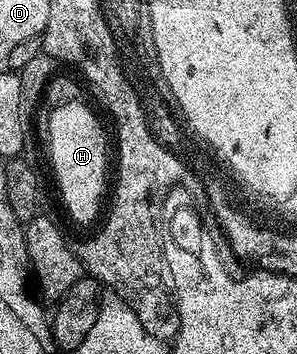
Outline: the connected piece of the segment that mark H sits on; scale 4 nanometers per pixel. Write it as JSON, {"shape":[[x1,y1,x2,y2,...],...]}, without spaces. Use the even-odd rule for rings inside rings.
{"shape":[[82,99,74,100,73,102,65,102,64,104,56,104,54,107,50,109,51,113,47,116,47,152,51,155,51,168,55,171,55,184,59,187,59,196,63,199,63,204,67,207,67,212,72,216,73,219,76,220,79,224,91,224,95,219,98,221,101,216,101,209,105,204,105,196,103,200,103,191,108,191,109,188,109,176,107,180,107,144,109,148,109,136,103,133,103,124,101,121,95,117,95,112,90,108,89,105,83,104,84,101]]}

